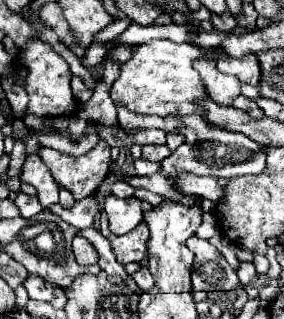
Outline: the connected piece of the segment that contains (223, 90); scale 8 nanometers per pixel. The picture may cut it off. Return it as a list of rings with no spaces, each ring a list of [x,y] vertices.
[[[200,60],[200,62],[196,62],[196,70],[204,78],[204,82],[208,86],[208,96],[216,104],[230,106],[232,100],[240,94],[240,82],[236,82],[236,78],[232,78],[232,76],[218,72],[216,62]]]

